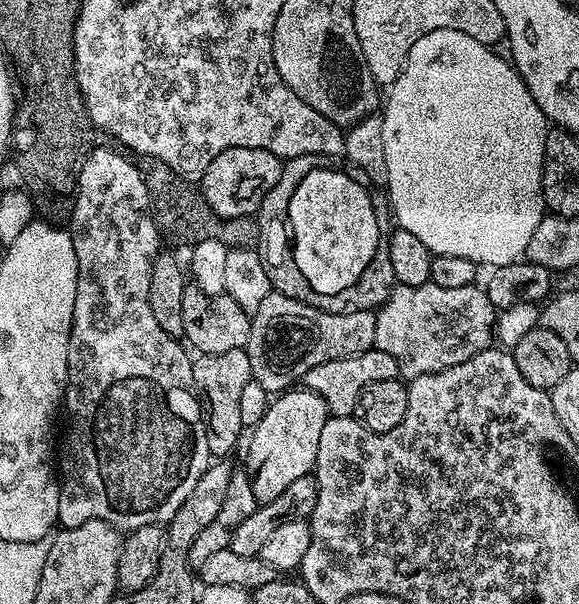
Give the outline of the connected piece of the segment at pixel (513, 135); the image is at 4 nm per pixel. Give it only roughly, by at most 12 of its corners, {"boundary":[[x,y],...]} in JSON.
{"boundary":[[456,30],[381,110],[385,198],[432,255],[520,261],[549,123]]}

